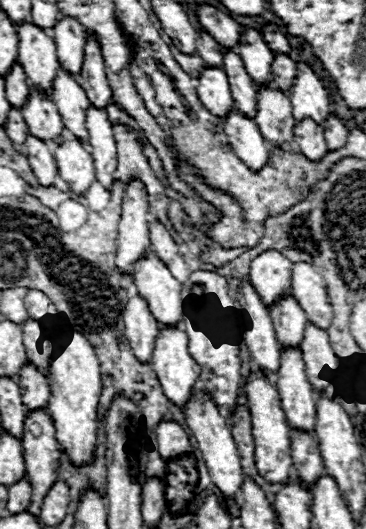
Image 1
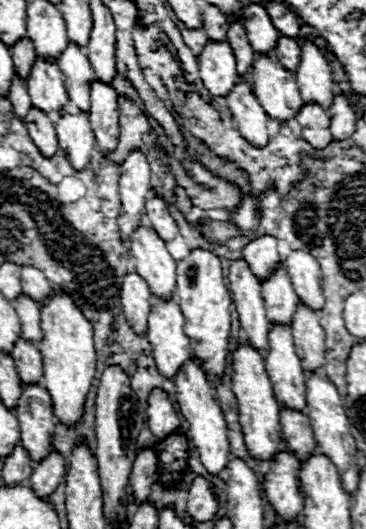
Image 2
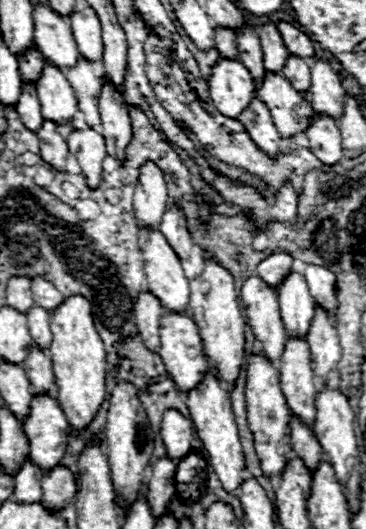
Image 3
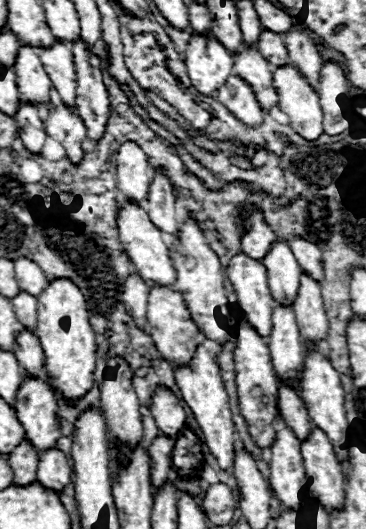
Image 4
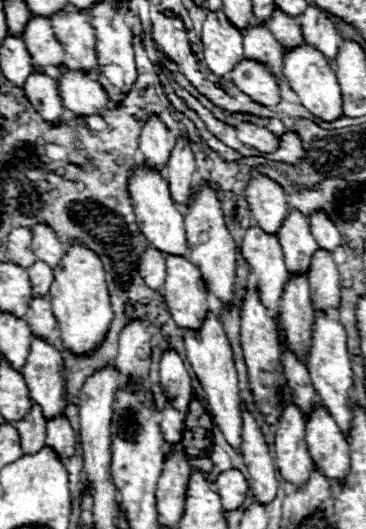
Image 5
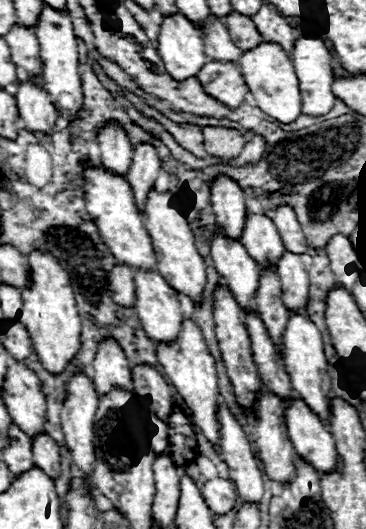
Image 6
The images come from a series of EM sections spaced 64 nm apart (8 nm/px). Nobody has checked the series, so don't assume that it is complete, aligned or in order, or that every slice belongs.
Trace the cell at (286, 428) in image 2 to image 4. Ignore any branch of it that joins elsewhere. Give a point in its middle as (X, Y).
(293, 411)

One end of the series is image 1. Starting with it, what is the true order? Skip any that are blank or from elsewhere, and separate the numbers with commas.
1, 2, 3, 4, 5, 6

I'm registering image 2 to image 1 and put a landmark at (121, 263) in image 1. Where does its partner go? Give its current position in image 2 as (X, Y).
(119, 248)

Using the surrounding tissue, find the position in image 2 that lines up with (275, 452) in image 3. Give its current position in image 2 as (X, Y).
(260, 425)

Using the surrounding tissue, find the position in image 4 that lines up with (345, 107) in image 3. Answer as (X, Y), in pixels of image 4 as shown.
(325, 88)

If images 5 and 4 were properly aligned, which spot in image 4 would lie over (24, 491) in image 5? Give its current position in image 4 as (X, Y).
(18, 514)

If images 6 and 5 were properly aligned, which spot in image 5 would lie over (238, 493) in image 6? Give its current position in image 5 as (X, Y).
(253, 484)

